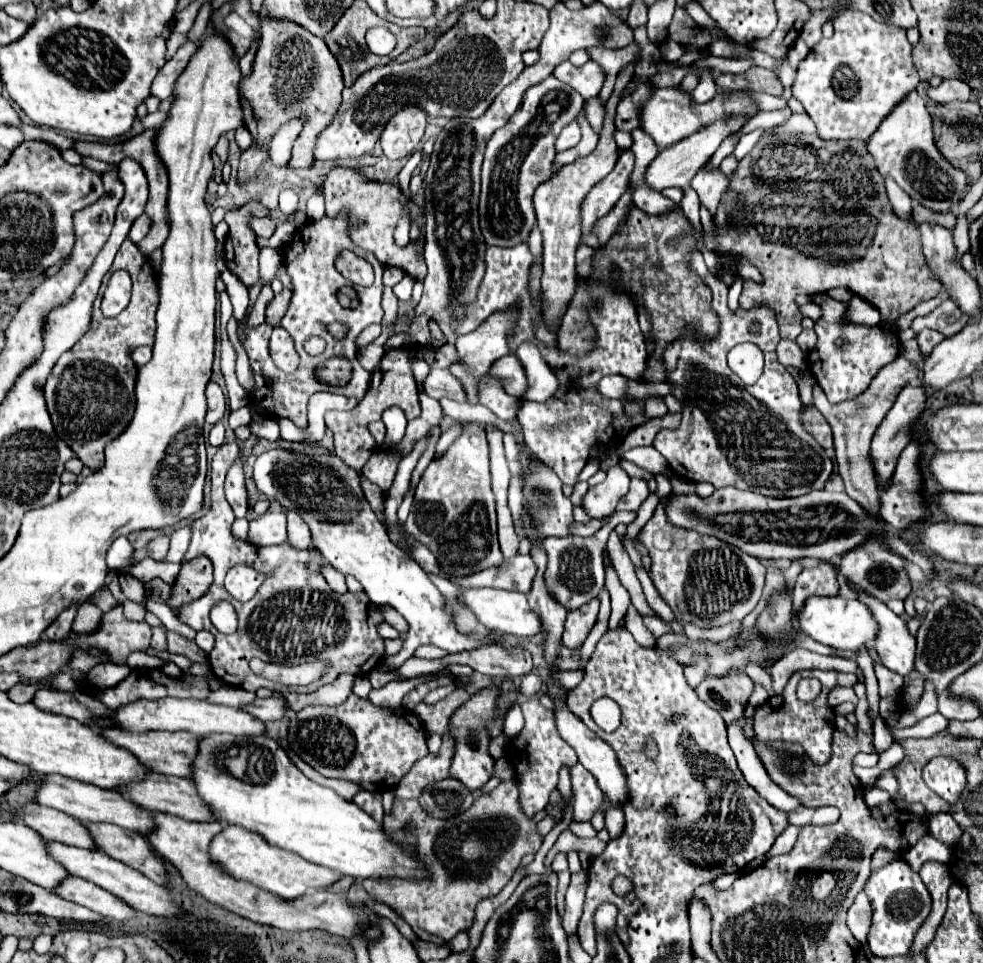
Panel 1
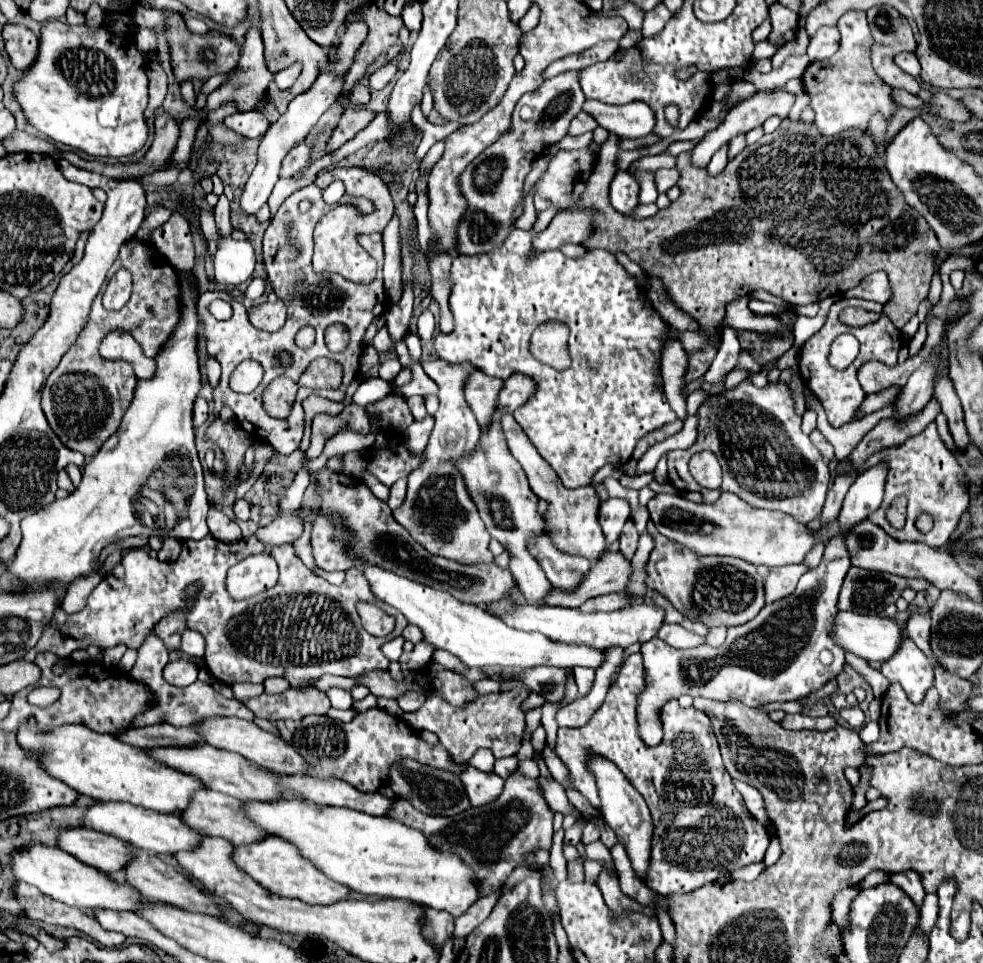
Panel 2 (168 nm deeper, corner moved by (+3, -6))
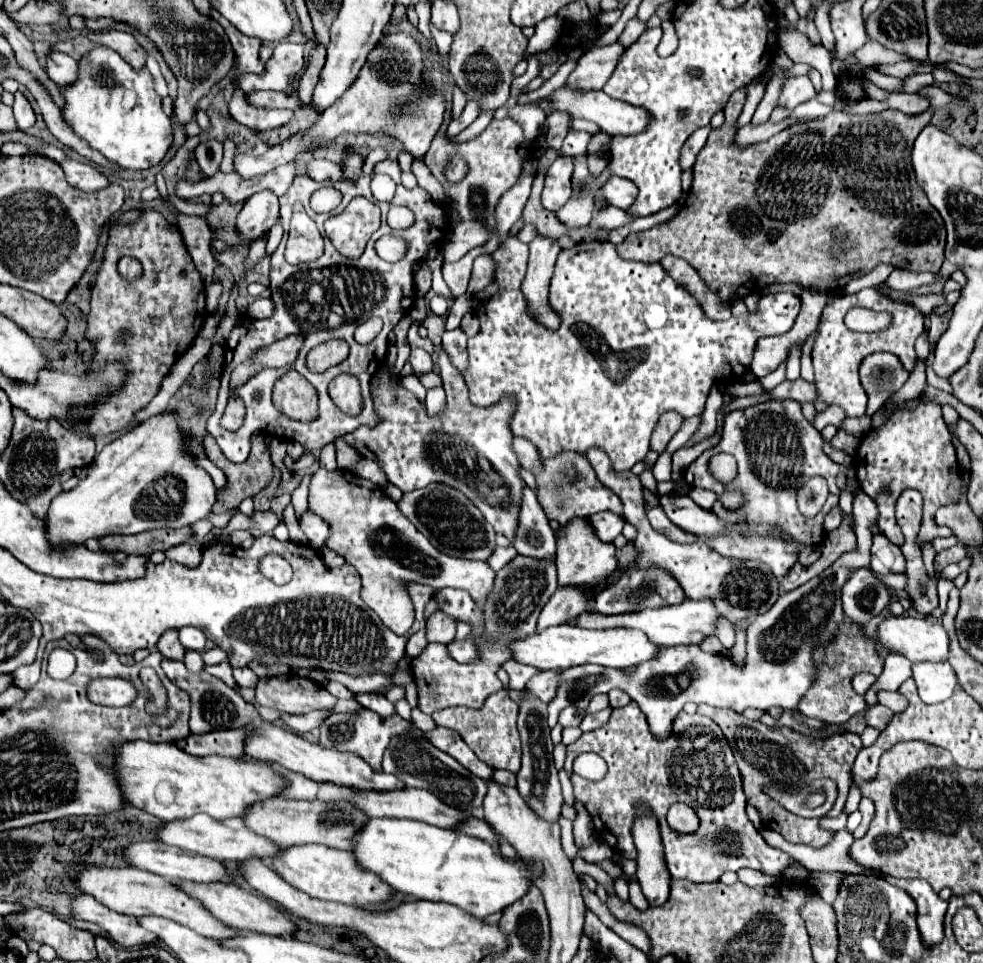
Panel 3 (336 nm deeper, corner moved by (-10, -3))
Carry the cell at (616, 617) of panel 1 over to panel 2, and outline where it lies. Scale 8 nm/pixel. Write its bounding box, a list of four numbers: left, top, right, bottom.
[573,668,595,696]

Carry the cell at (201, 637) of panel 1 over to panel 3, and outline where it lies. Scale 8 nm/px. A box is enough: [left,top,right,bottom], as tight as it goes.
[180,627,206,651]

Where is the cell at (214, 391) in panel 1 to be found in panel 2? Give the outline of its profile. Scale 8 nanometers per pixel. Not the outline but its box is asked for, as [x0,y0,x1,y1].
[193,398,209,428]

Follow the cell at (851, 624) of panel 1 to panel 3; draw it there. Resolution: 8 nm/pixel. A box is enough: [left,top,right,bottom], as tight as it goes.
[876,615,948,663]

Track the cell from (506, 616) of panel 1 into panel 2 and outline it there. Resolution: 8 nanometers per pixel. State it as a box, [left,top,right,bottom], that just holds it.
[493,600,665,648]

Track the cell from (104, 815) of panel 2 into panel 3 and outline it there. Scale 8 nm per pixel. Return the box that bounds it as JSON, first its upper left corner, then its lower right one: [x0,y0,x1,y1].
[156,815,280,861]

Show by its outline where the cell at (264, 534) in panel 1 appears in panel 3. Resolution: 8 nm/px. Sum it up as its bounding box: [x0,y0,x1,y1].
[298,509,328,547]

